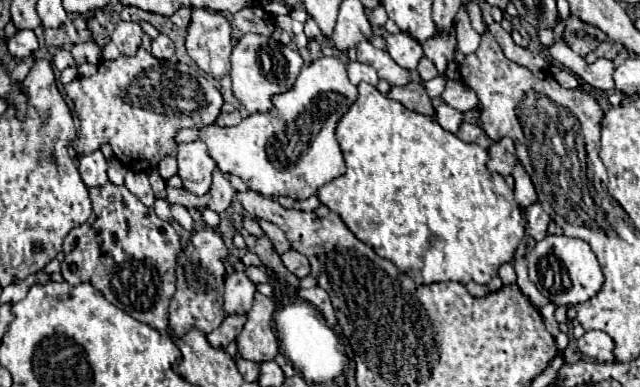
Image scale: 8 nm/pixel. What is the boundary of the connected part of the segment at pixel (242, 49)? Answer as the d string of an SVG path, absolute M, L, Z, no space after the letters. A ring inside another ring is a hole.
M245 34L231 52L231 80L233 94L245 106L249 114L271 110L271 96L289 90L303 68L303 58L289 46L277 46L273 50L273 40L261 34Z

